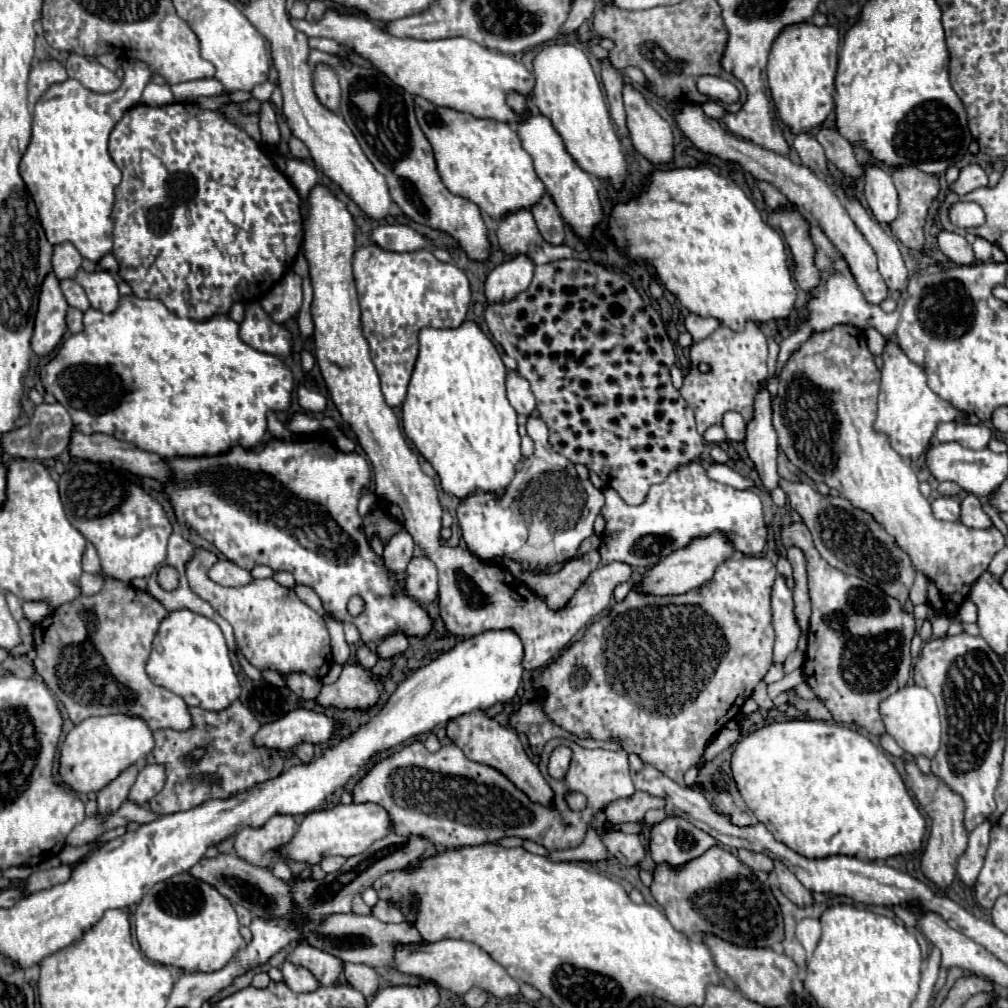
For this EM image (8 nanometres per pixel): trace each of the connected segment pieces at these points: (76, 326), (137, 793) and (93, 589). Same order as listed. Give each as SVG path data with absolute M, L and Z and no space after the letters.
M68 308L68 312L66 312L66 324L68 324L70 332L80 332L84 328L82 326L82 312L76 310L76 308Z
M146 764L140 770L134 786L130 788L128 800L136 802L138 806L148 804L164 788L164 780L166 780L166 776L164 776L164 768L162 766L158 766L158 764Z
M82 574L80 576L80 592L82 594L96 594L102 590L102 578L94 576L94 574Z

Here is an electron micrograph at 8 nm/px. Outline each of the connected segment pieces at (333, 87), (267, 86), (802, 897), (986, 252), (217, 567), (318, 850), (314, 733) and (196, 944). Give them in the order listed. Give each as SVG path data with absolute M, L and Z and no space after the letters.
M316 64L316 68L314 68L314 92L326 108L338 112L338 106L340 106L338 74L328 64Z
M262 82L260 86L254 86L250 94L252 94L252 98L256 98L256 100L262 100L262 102L264 102L264 100L270 100L270 94L272 94L274 86L276 86L274 82Z
M774 860L774 874L778 876L778 884L780 884L780 890L784 892L784 896L790 898L796 906L806 906L806 904L812 904L814 902L812 892L806 890L800 884L800 880L782 862L776 862Z
M976 238L972 248L974 248L974 256L978 262L990 262L992 260L992 244L988 240Z
M220 560L210 568L210 578L220 586L246 586L252 582L252 574L230 560Z
M336 804L326 810L316 810L306 814L302 824L298 826L296 834L290 842L278 848L280 858L306 862L306 864L320 864L326 856L356 856L364 852L372 842L384 838L390 832L390 816L378 804Z
M296 708L292 712L288 712L286 716L264 724L258 732L256 732L256 746L268 746L268 750L292 750L294 746L302 744L302 742L326 742L332 734L332 720L324 714L324 712L314 712L314 710L304 710L304 708Z
M186 872L154 884L142 898L136 908L136 940L150 960L184 972L216 972L242 946L240 922L230 900Z

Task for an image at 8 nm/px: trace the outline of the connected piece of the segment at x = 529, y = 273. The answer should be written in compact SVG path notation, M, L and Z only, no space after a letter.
M526 254L512 256L498 264L486 278L488 302L508 302L524 292L534 276L534 262Z

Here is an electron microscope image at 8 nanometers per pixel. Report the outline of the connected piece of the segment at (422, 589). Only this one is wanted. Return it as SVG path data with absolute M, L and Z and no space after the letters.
M424 554L414 556L408 562L406 574L408 574L406 588L412 598L416 598L422 606L426 606L428 602L432 602L436 598L436 594L438 594L436 566L428 556L424 556Z

